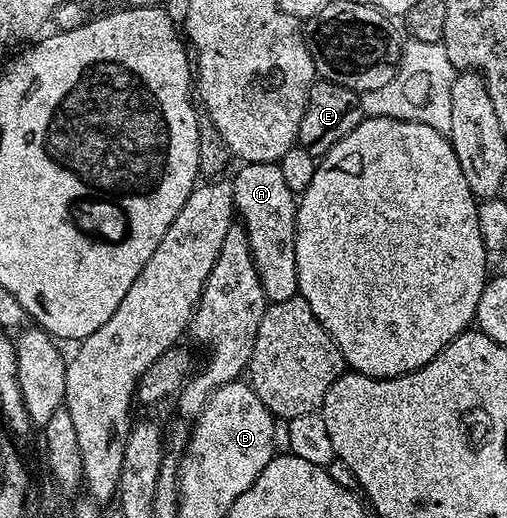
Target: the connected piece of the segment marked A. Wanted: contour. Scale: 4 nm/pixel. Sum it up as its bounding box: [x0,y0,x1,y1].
[233,163,299,303]

